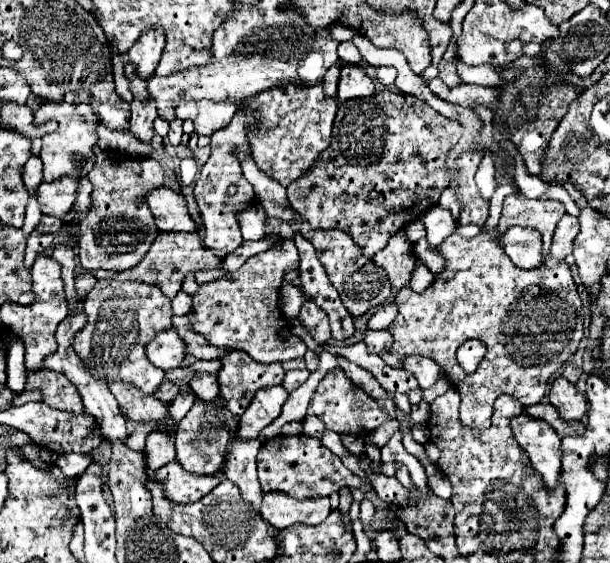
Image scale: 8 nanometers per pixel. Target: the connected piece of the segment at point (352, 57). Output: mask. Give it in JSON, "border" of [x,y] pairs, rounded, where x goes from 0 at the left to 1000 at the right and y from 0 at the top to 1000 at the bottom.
{"border":[[[566,73],[556,80],[556,101],[566,108],[566,112],[579,112],[579,115],[589,115],[595,108],[589,87],[575,76],[575,73]]]}

